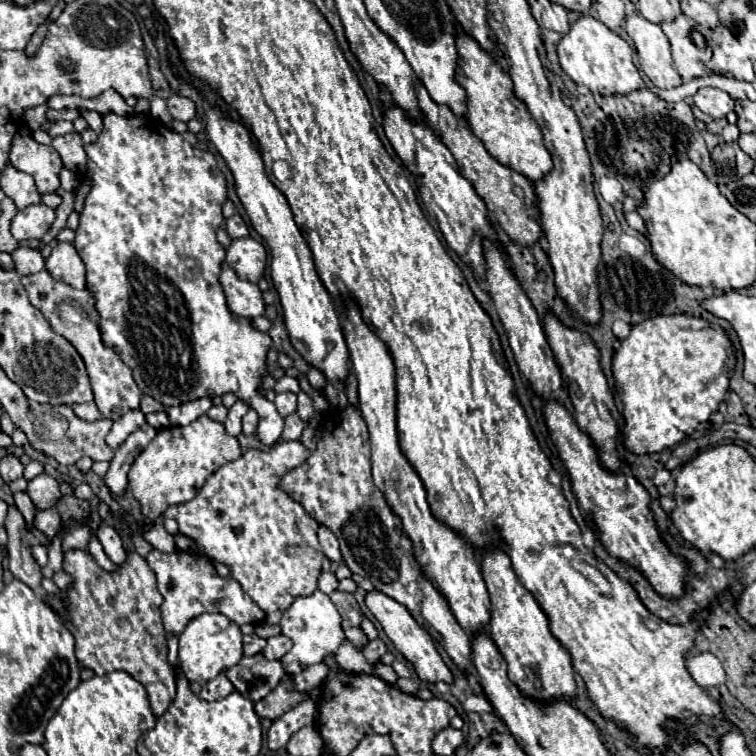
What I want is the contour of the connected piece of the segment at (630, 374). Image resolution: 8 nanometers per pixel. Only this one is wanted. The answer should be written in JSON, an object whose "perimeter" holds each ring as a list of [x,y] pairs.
{"perimeter":[[[658,315],[632,327],[630,335],[620,341],[620,349],[614,355],[612,373],[616,379],[616,391],[624,405],[624,443],[636,453],[660,453],[678,445],[684,437],[692,435],[696,427],[718,409],[728,381],[736,365],[736,351],[720,325],[708,323],[688,315]]]}

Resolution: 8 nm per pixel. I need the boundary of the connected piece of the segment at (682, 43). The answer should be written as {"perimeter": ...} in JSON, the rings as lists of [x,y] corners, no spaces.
{"perimeter":[[[678,15],[670,23],[660,25],[670,39],[672,45],[672,59],[674,59],[674,69],[684,81],[690,81],[694,77],[706,75],[705,60],[711,59],[712,49],[706,42],[704,48],[694,45],[692,31],[694,31],[694,21],[688,19],[686,15]]]}

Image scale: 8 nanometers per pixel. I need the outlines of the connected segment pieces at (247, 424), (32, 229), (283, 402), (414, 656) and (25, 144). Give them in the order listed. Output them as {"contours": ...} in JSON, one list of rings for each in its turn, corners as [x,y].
{"contours":[[[[250,409],[244,417],[242,417],[242,433],[244,435],[254,435],[258,427],[258,415],[254,409]]],[[[38,203],[38,205],[30,205],[22,211],[18,211],[18,215],[12,221],[12,235],[20,241],[24,239],[40,239],[44,233],[50,231],[52,223],[56,219],[54,209]]],[[[278,393],[276,399],[274,399],[276,409],[278,409],[278,413],[280,413],[282,417],[288,417],[290,413],[296,411],[296,401],[298,401],[296,393]]],[[[372,591],[372,593],[366,595],[366,607],[378,619],[378,623],[382,625],[382,629],[386,631],[390,641],[396,645],[396,649],[414,665],[414,669],[416,669],[416,673],[422,681],[428,681],[428,683],[438,683],[438,681],[452,683],[454,681],[454,675],[448,669],[448,665],[444,663],[442,655],[438,653],[438,649],[434,645],[434,639],[428,635],[428,631],[424,627],[420,627],[414,621],[414,617],[410,615],[410,611],[404,605],[400,605],[398,601],[394,601],[392,597],[388,597],[380,591]]],[[[20,127],[12,141],[10,163],[28,175],[34,177],[36,187],[42,195],[54,193],[60,187],[60,155],[50,145],[40,145],[32,139],[28,127]]]]}

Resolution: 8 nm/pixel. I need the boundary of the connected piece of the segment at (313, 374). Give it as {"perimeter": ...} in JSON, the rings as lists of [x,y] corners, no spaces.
{"perimeter":[[[310,367],[310,371],[308,371],[308,381],[316,387],[316,389],[324,389],[324,385],[328,383],[326,381],[326,377],[324,377],[324,373],[320,371],[320,369],[316,369],[316,367]]]}

